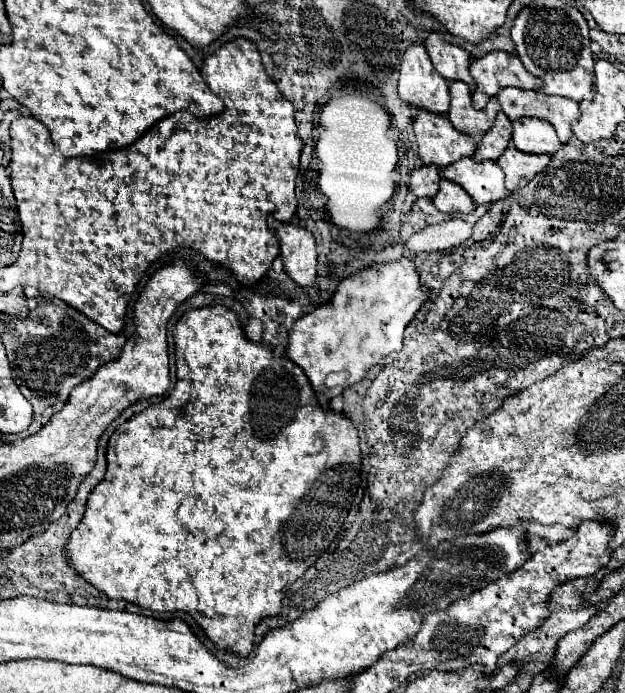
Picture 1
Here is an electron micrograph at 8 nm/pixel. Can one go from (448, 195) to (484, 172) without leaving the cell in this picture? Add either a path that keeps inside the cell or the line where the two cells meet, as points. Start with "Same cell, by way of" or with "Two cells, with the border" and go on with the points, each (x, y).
Two cells, with the border (441, 178), (457, 183), (457, 186), (460, 186), (461, 190), (464, 190), (465, 194), (468, 194), (469, 198), (472, 198), (477, 206)

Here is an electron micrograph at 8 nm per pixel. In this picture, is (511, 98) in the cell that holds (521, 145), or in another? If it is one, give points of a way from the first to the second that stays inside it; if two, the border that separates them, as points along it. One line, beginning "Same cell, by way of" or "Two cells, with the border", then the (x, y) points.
Two cells, with the border (512, 122), (516, 121), (516, 119), (521, 118), (543, 119), (545, 120), (545, 122), (551, 123), (554, 126), (557, 136), (560, 138), (561, 144)

